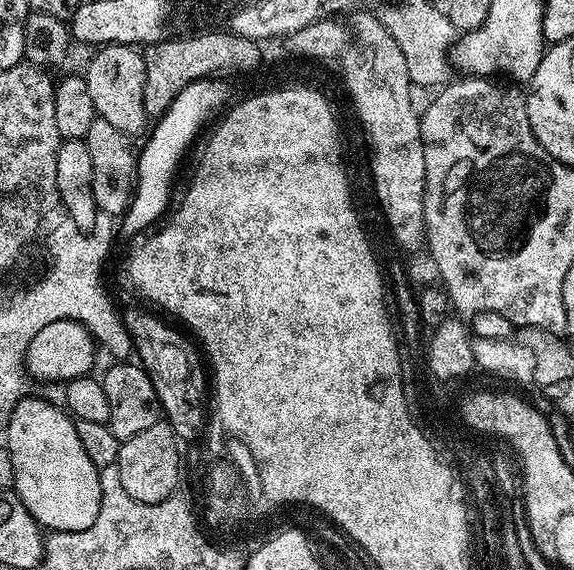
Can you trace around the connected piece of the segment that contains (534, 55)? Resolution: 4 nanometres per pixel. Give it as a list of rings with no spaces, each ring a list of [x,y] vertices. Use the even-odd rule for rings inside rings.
[[[479,25],[476,29],[461,32],[455,38],[450,49],[450,61],[453,66],[461,69],[461,74],[473,77],[495,78],[495,73],[505,73],[516,81],[531,82],[534,71],[538,71],[538,63],[544,57],[546,42],[542,29],[484,29]]]

